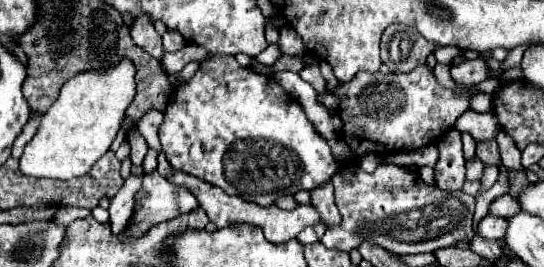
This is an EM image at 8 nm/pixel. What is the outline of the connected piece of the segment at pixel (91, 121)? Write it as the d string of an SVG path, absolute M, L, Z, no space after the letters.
M122 60L116 68L106 72L82 72L62 86L58 100L42 116L34 138L26 144L20 158L20 170L34 178L56 178L70 180L90 172L94 162L110 150L124 112L134 100L134 64Z

